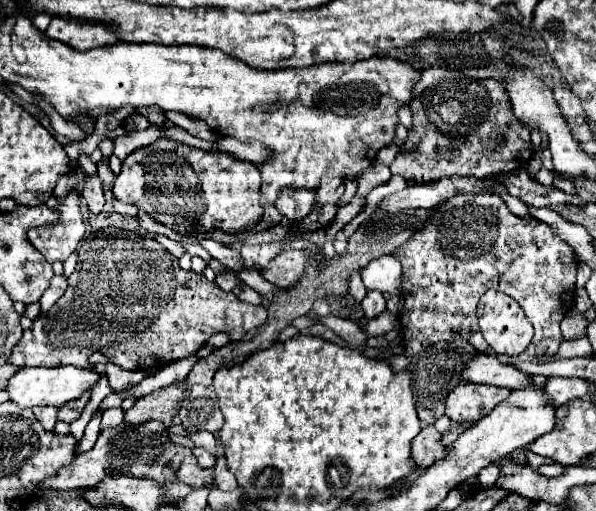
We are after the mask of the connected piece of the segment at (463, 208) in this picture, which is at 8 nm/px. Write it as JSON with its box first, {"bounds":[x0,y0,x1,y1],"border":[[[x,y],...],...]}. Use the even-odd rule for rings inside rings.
{"bounds":[391,191,579,361],"border":[[[473,191],[471,195],[455,195],[447,199],[447,203],[439,203],[427,219],[427,225],[417,231],[407,243],[397,247],[391,255],[397,257],[403,267],[403,309],[399,313],[399,325],[407,357],[413,357],[421,349],[433,347],[439,341],[451,341],[455,333],[463,335],[479,353],[491,355],[491,347],[479,331],[475,315],[477,303],[487,289],[497,289],[505,295],[511,295],[523,307],[527,319],[531,321],[535,335],[525,353],[521,353],[523,361],[541,361],[543,357],[551,359],[557,353],[559,343],[563,341],[559,323],[573,309],[575,273],[579,261],[573,249],[565,241],[561,241],[551,231],[551,227],[535,221],[533,217],[517,217],[509,213],[501,197],[497,197],[495,193]]]}

